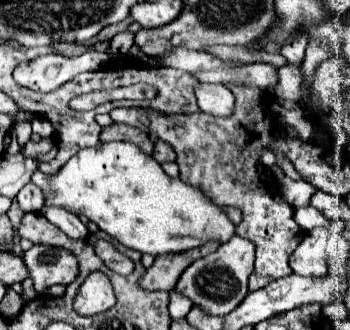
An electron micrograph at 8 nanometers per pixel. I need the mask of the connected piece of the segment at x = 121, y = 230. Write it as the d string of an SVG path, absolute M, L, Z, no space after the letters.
M112 141L100 143L96 147L86 147L78 151L58 173L46 175L40 173L40 169L36 169L32 175L32 183L42 189L46 205L62 207L74 215L88 217L116 241L140 253L180 253L192 247L200 247L210 239L224 243L236 231L236 225L200 189L194 189L182 183L180 179L170 179L150 155L142 153L132 143Z

